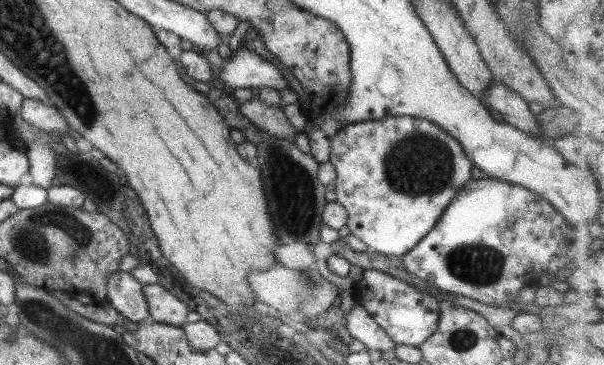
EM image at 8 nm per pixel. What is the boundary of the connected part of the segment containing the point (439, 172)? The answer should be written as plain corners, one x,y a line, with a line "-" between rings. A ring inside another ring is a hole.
388,116
379,120
346,124
340,131
336,132
336,135
330,140
329,162
332,164
332,167
335,167
333,192
334,197
336,197
335,202
339,203
346,210
346,227
350,230
352,236
362,241
371,253
381,259
390,257
401,258
408,253
409,250
412,250
416,246
416,243
420,242
420,239
436,224
442,211
444,211
448,202
454,197
456,191
472,179
470,177
470,171
472,171
473,166
472,162
465,156
462,146
443,129
440,129
431,121
410,116

